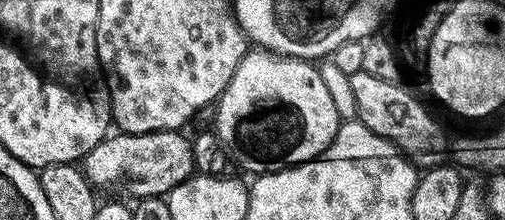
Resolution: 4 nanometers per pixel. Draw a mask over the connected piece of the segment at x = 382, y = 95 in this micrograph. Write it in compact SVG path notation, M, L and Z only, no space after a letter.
M364 70L351 74L350 80L358 109L357 121L397 146L415 167L437 166L445 159L442 157L446 154L446 134L441 124L405 90L404 85L377 79Z

